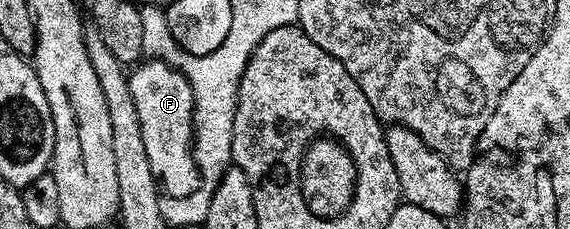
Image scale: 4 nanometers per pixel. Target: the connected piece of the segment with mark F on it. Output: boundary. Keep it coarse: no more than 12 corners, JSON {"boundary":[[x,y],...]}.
{"boundary":[[162,60],[129,74],[152,171],[169,198],[202,185],[191,83]]}

